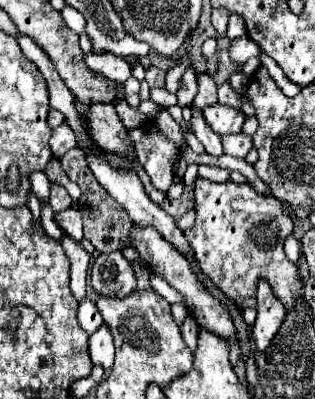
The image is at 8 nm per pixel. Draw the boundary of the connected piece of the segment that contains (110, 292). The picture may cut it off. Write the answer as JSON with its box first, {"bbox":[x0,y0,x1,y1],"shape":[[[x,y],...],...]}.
{"bbox":[91,251,137,299],"shape":[[[121,251],[99,255],[91,267],[91,285],[103,297],[123,299],[137,287],[135,271]]]}

